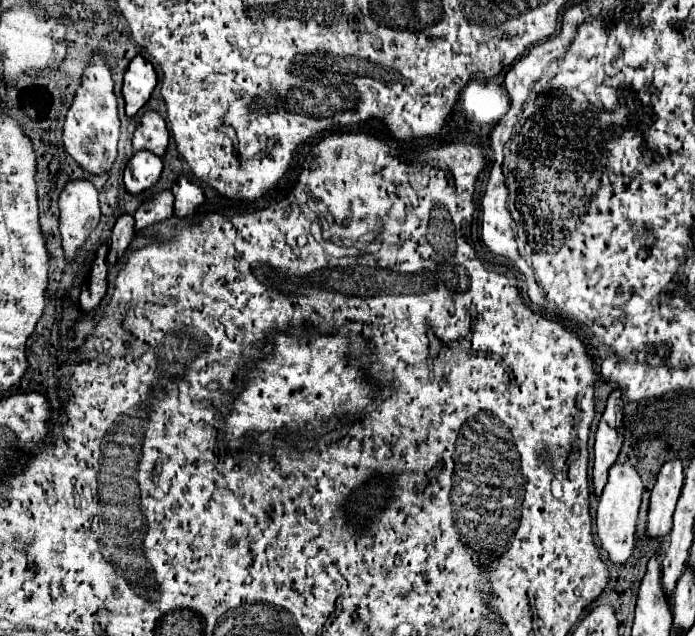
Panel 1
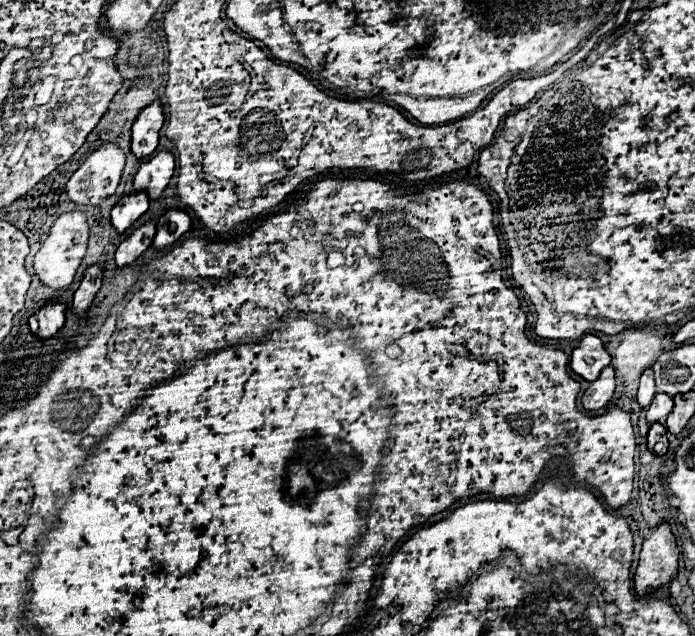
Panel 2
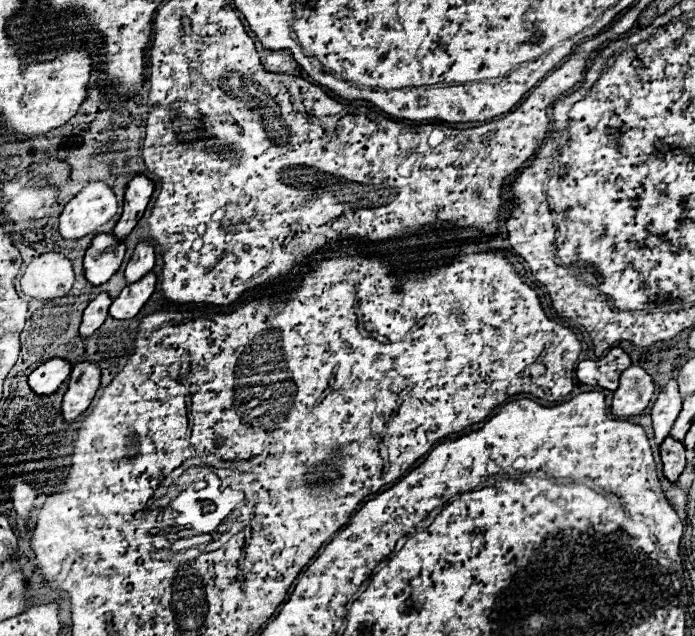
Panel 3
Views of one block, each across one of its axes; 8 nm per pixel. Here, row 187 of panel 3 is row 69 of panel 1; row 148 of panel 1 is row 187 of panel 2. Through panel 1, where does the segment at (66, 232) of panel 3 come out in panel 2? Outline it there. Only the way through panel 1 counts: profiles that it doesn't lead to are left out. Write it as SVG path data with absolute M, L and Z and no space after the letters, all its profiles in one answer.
M104 142L72 174L66 184L68 196L76 204L84 206L96 206L104 202L116 192L124 164L126 154L122 152L122 148L116 142Z

